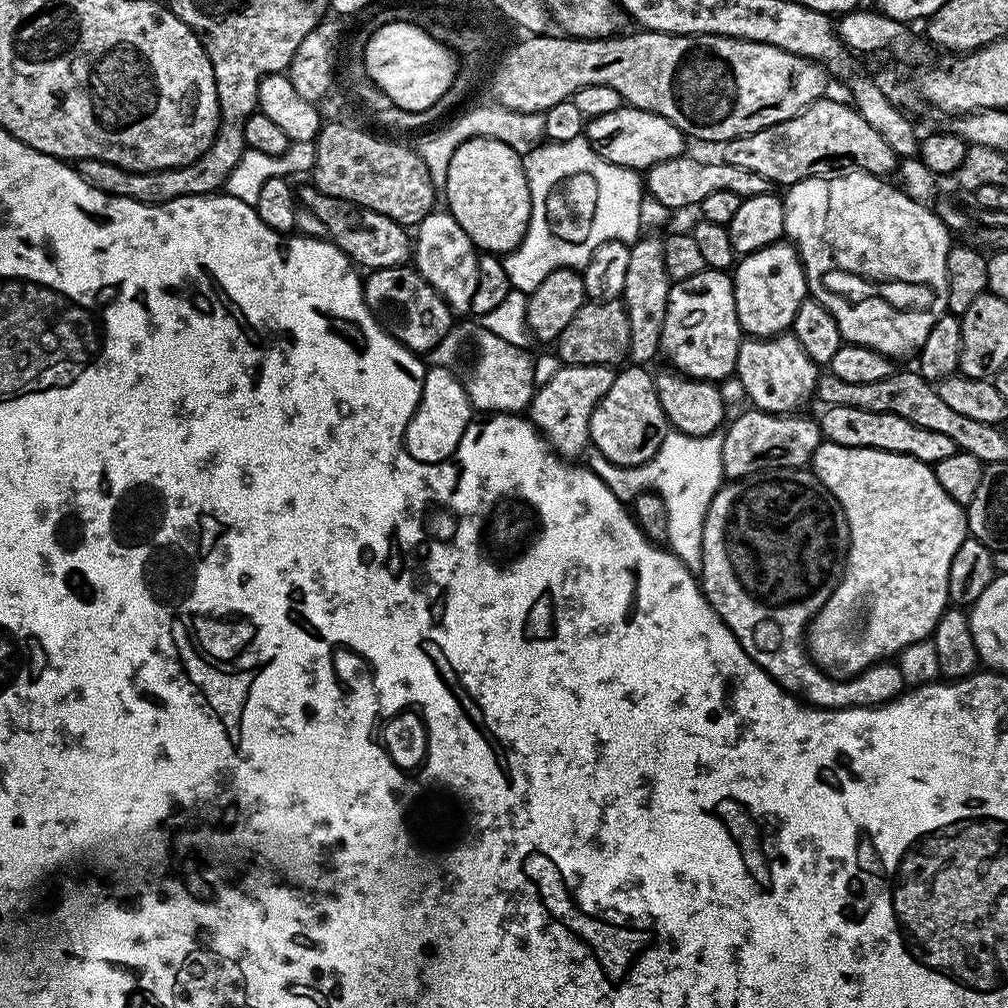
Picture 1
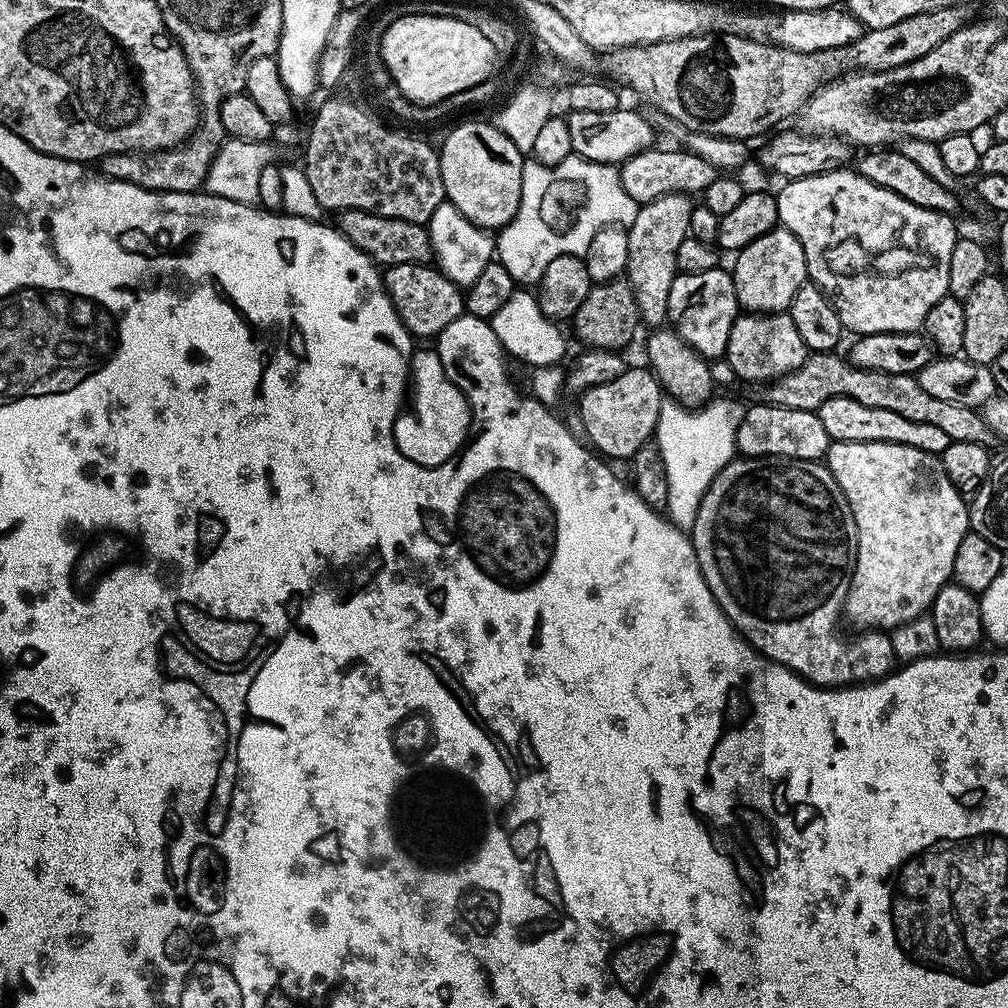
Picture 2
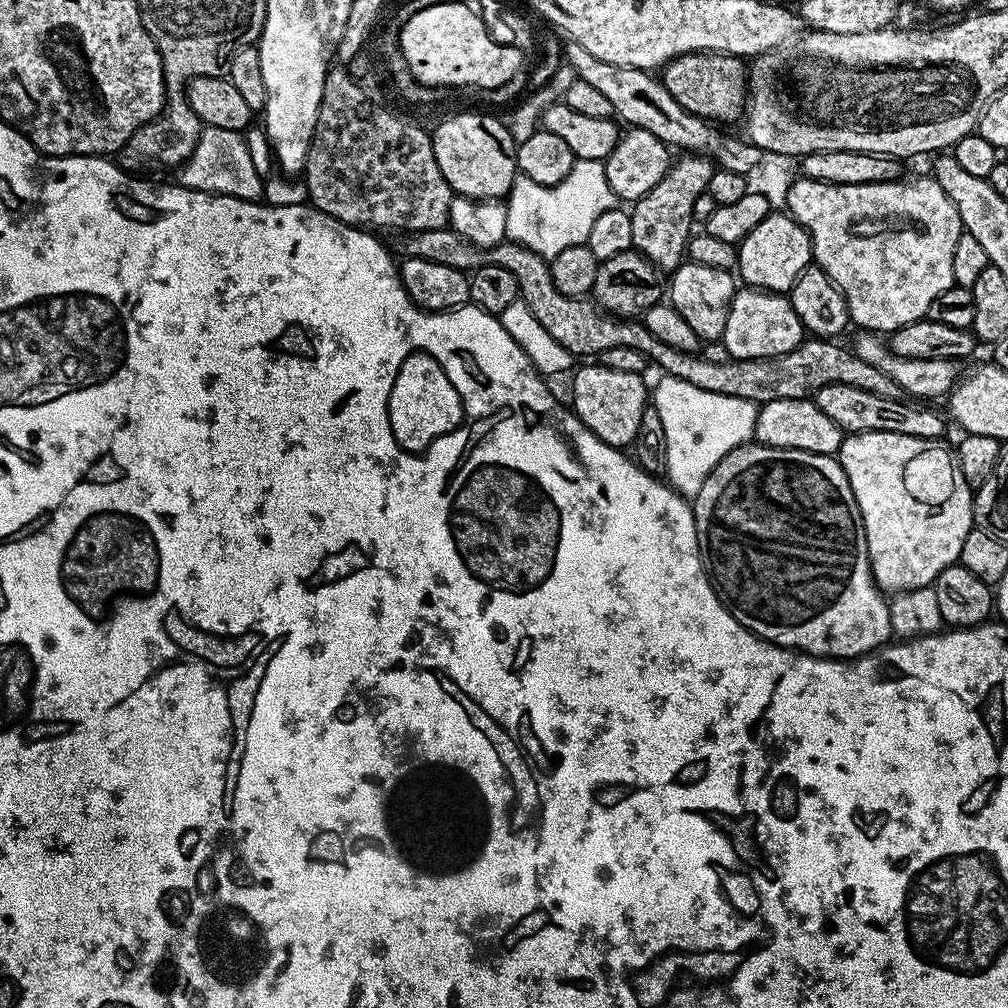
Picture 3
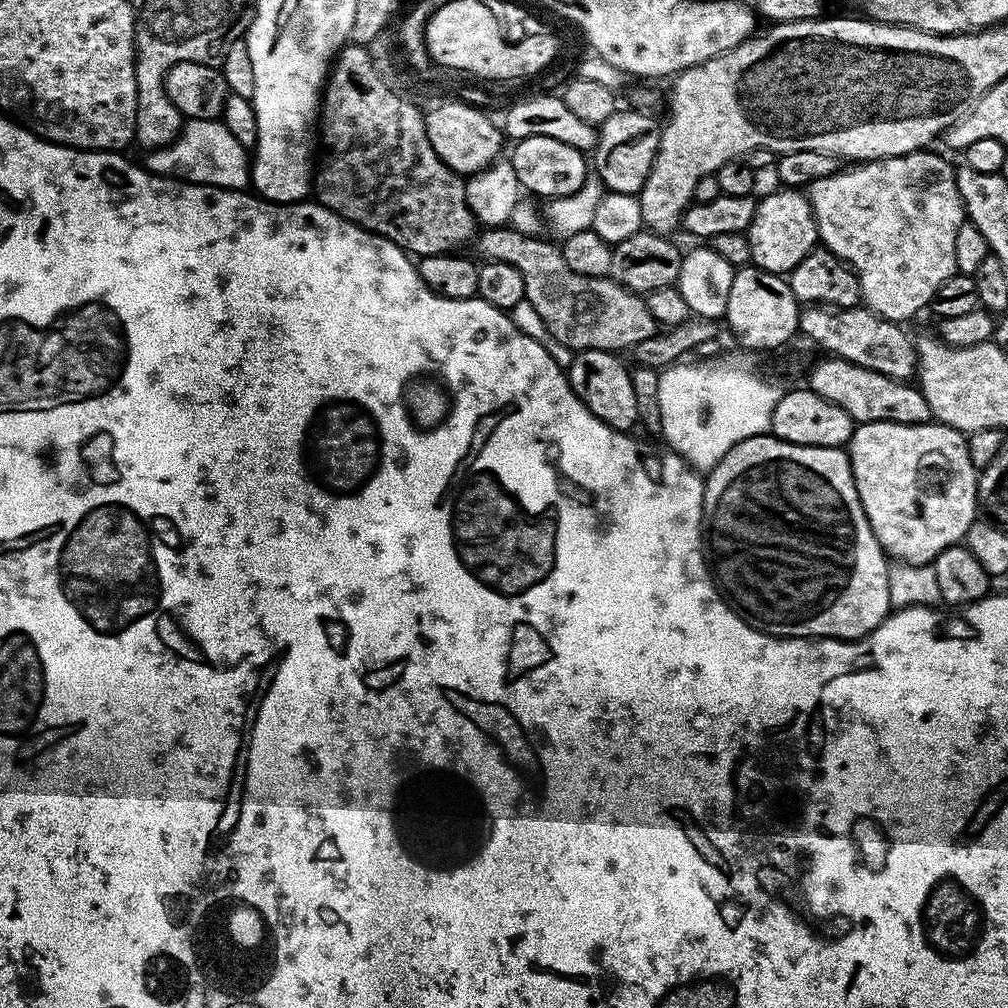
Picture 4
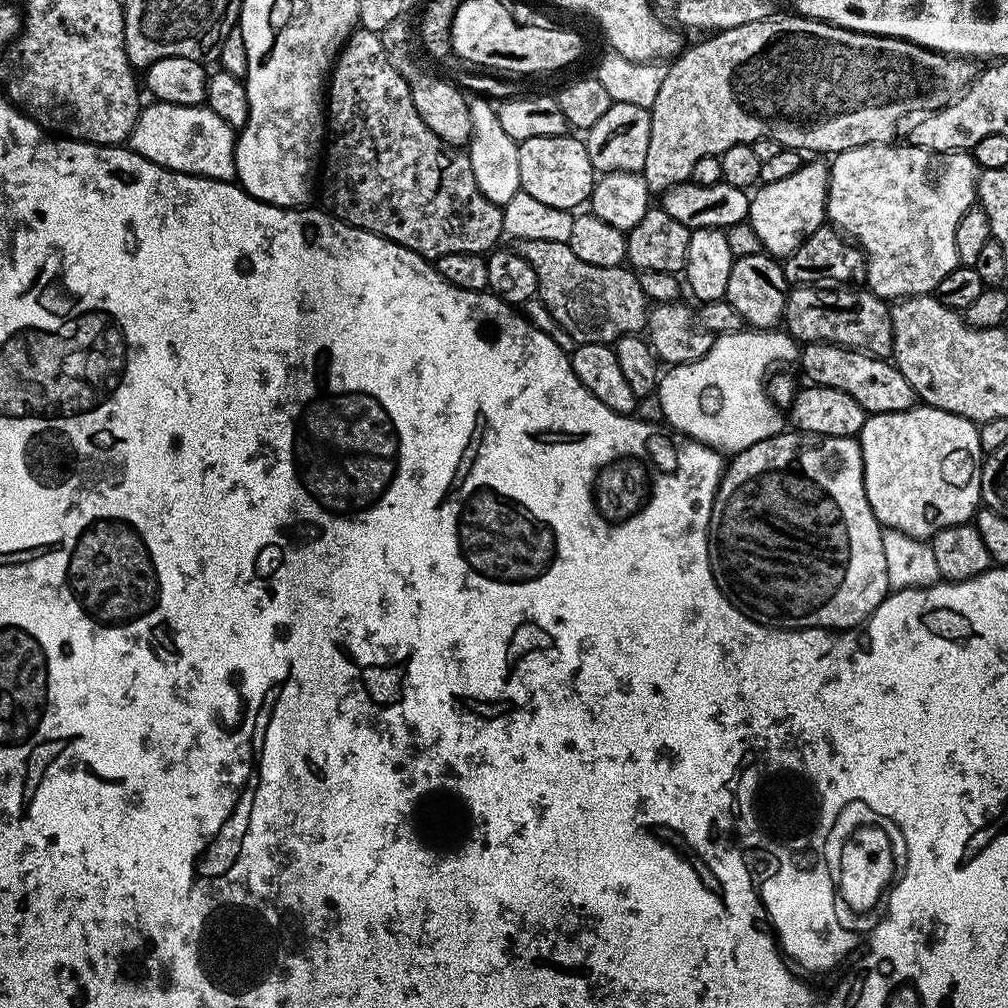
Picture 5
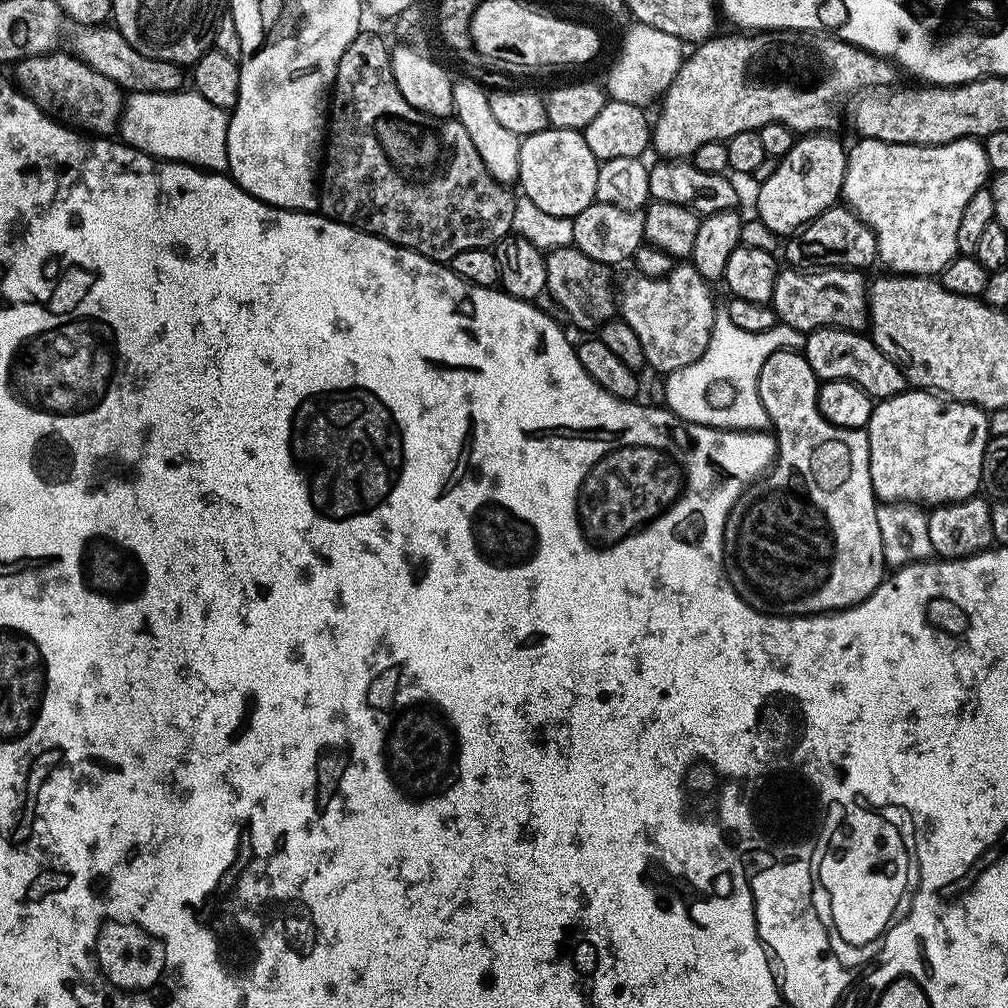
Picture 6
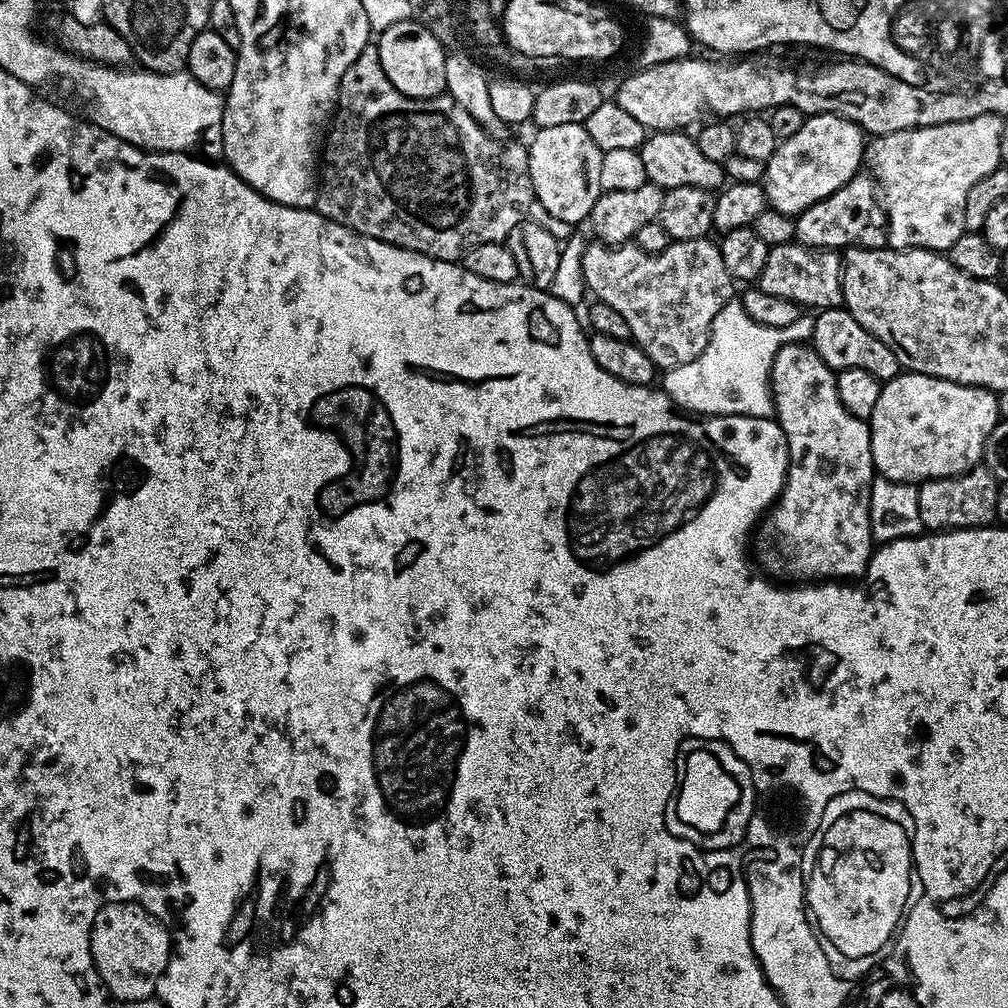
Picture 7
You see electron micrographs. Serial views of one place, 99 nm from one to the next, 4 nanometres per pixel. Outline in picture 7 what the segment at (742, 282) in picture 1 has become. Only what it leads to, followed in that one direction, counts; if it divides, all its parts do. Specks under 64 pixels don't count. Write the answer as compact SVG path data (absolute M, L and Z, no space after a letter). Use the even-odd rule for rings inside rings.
M830 114L807 117L798 134L777 143L776 153L764 165L762 187L767 203L795 218L814 202L822 202L822 198L846 186L861 171L865 156L866 136L856 124Z

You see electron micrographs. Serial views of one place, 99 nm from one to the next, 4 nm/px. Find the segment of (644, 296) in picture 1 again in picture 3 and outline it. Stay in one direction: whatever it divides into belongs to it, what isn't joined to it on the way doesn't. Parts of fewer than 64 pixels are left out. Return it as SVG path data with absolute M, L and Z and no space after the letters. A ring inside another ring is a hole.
M684 154L679 158L681 160L677 159L672 167L668 169L666 178L662 178L662 182L658 182L658 186L654 186L654 190L650 190L650 194L646 194L640 200L635 201L630 208L632 248L643 254L649 262L664 274L675 272L685 259L688 237L694 228L692 218L694 198L698 198L702 193L707 192L710 174L714 171L713 161L705 158L703 155Z

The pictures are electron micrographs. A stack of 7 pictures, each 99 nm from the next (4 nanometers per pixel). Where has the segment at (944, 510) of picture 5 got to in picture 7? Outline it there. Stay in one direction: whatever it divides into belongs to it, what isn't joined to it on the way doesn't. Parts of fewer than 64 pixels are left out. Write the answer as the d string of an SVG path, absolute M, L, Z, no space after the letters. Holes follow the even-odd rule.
M901 371L878 394L870 421L873 469L883 479L919 485L925 480L961 476L983 461L986 438L1000 420L997 393Z

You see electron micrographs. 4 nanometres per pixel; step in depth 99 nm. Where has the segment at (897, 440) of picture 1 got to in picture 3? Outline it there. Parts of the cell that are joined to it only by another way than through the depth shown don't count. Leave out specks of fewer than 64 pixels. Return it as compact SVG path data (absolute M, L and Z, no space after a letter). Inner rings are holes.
M831 384L822 386L822 390L816 392L814 399L818 410L822 410L822 414L826 414L826 418L830 418L830 422L840 427L841 433L844 434L889 432L890 434L910 434L910 438L930 438L931 440L939 440L945 435L943 415L940 417L938 413L930 409L933 407L921 406L904 398L891 400L882 398L878 394L870 394L870 390L858 390L858 386Z

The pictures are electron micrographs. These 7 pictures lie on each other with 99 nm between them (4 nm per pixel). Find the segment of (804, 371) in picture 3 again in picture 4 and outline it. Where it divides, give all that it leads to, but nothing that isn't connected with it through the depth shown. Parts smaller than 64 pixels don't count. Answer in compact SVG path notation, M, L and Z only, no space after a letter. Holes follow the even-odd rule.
M488 226L477 231L470 248L481 261L506 262L522 274L524 299L538 310L546 330L573 353L586 350L623 353L638 342L656 335L658 325L646 306L644 296L631 292L608 276L574 274L566 266L559 247L540 236L527 236L513 226Z

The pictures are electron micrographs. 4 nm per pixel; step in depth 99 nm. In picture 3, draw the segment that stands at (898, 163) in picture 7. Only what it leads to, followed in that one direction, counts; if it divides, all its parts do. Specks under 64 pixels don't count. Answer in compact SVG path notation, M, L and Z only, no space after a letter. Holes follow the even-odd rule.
M925 174L925 176L918 177L917 180L899 178L897 180L880 181L877 184L866 185L838 185L796 178L793 179L789 186L786 208L790 215L811 236L812 259L819 268L826 270L826 274L834 282L834 286L838 286L838 290L846 298L848 319L857 329L877 334L897 332L902 326L912 324L916 320L925 319L930 310L930 302L934 302L934 298L938 298L938 294L942 294L942 290L950 290L954 287L954 245L958 243L962 225L958 218L958 210L954 210L954 202L950 202L950 198L946 198L942 186L938 186L938 182L931 175Z

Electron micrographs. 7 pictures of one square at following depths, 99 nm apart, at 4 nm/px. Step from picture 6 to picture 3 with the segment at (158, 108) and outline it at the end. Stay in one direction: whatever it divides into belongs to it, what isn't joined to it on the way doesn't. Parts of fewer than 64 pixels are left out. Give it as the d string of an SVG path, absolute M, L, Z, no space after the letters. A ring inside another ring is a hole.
M205 127L201 131L194 154L178 169L179 183L195 192L210 192L218 196L233 196L239 200L259 201L264 195L264 180L254 170L250 150L243 135L221 128Z

